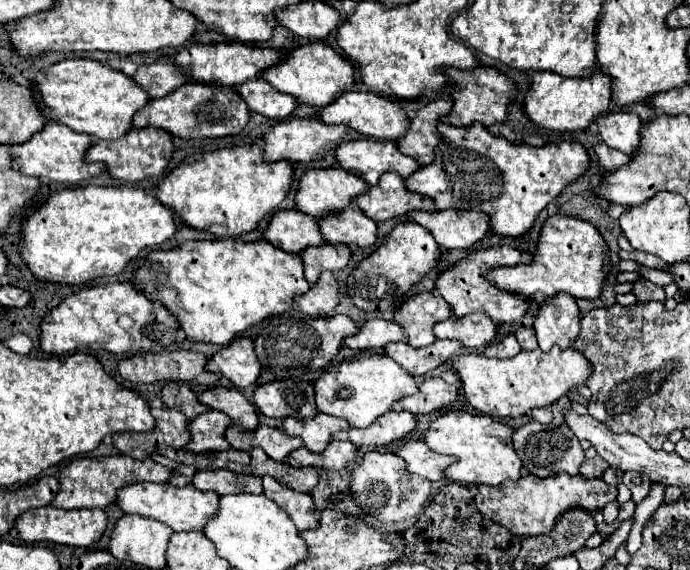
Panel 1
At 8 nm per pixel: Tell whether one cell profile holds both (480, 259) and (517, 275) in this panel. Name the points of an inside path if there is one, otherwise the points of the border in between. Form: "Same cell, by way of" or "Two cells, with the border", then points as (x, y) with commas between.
Two cells, with the border (531, 299), (522, 294), (507, 292), (493, 284), (493, 281), (488, 279), (488, 273), (498, 267), (531, 264), (534, 253)

